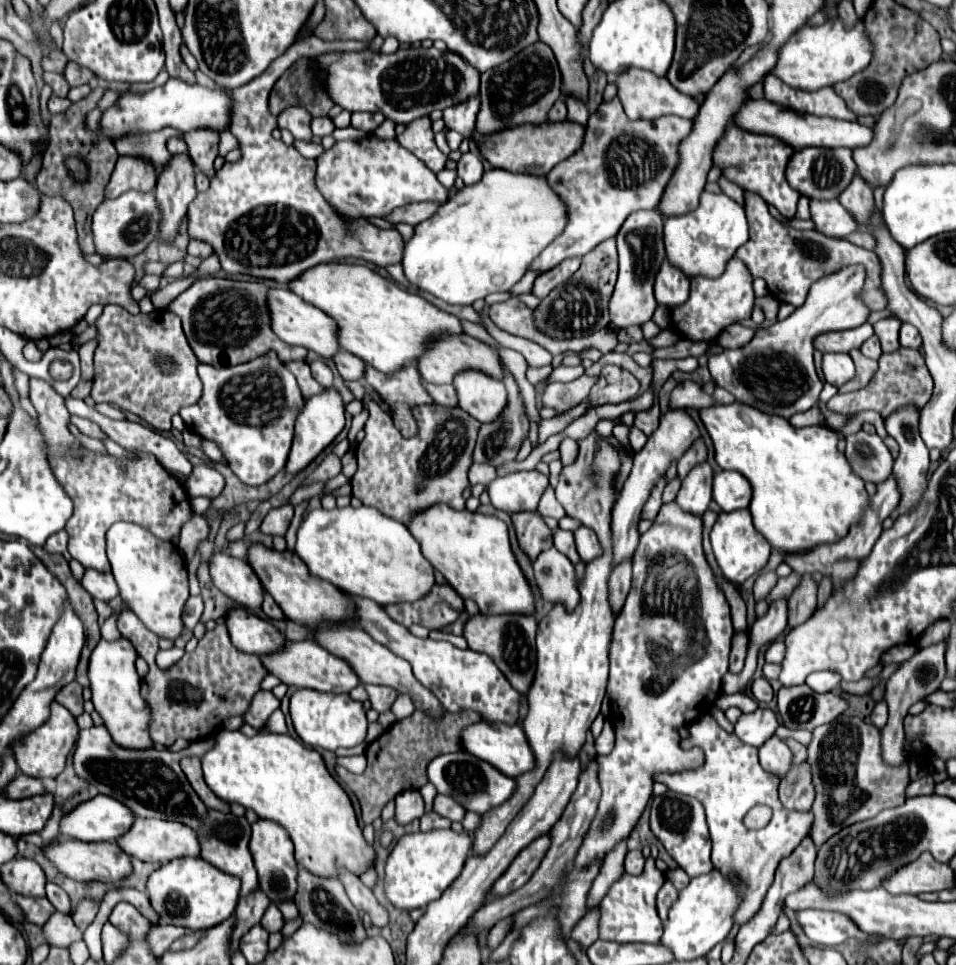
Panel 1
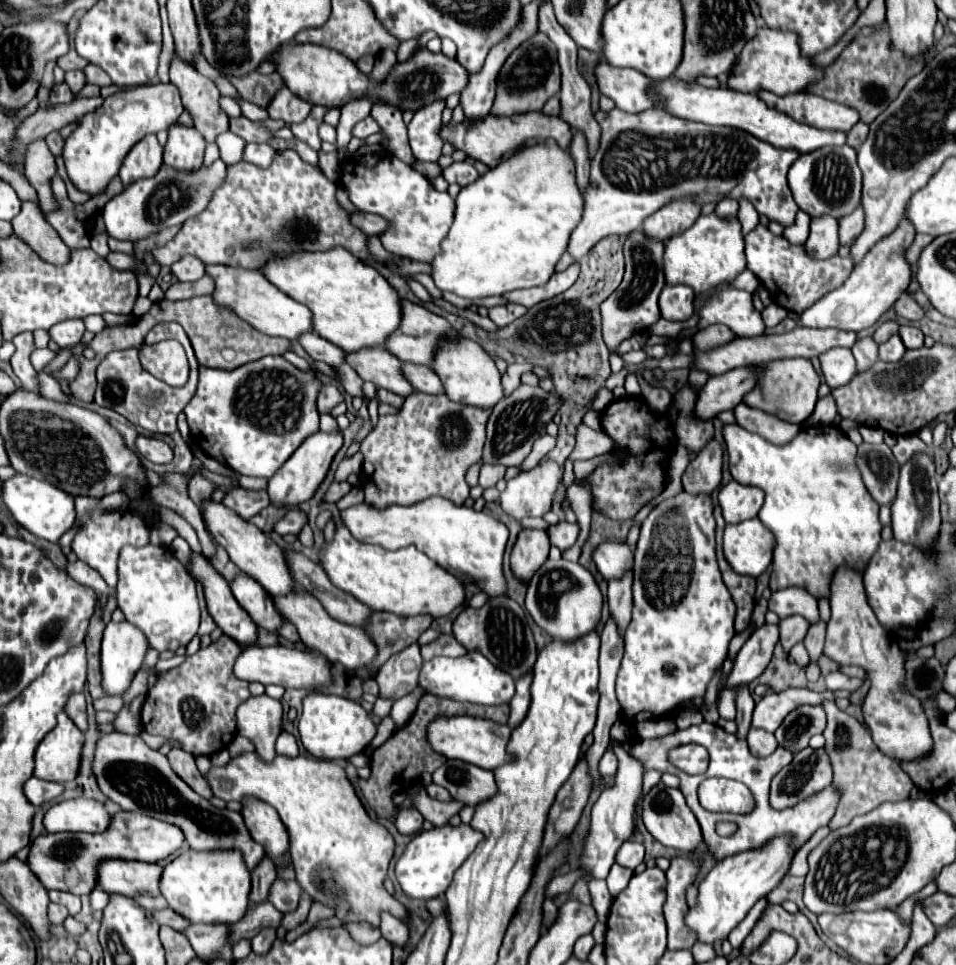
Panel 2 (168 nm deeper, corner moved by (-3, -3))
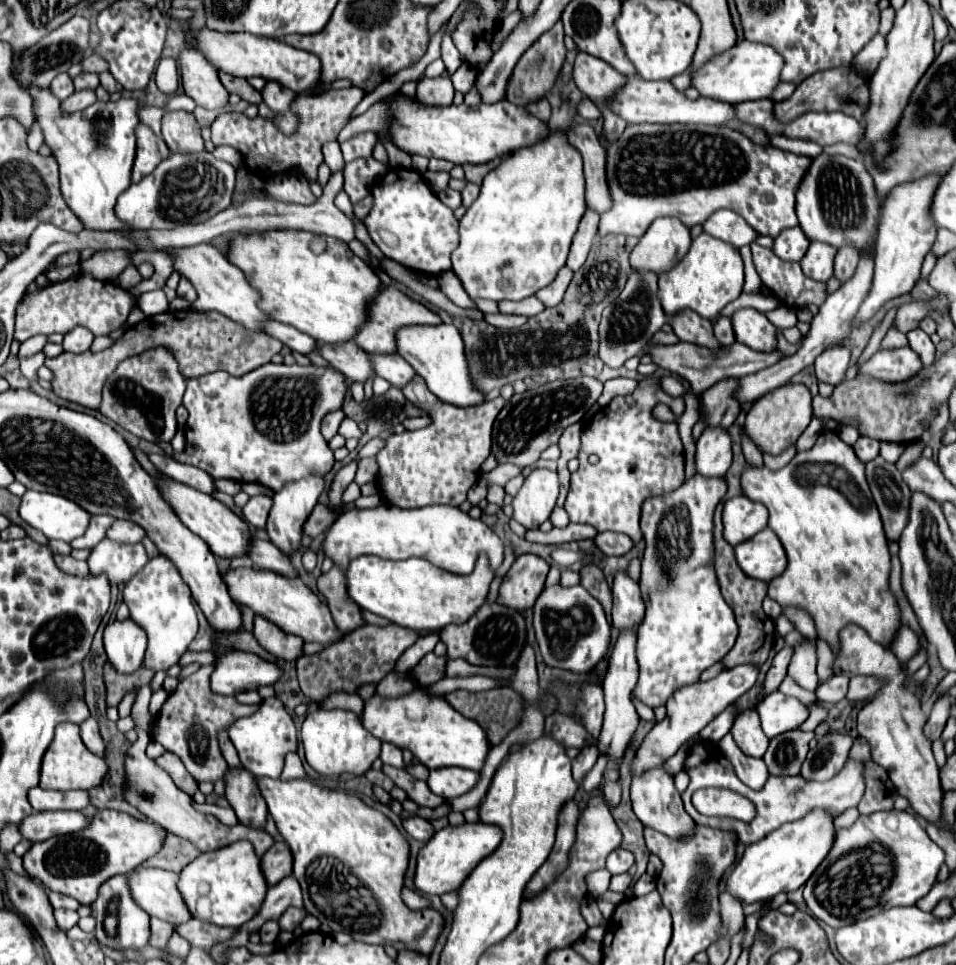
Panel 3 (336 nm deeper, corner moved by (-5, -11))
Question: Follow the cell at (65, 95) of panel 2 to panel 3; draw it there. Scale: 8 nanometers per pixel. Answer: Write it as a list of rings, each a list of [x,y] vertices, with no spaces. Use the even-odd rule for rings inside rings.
[[[59,73],[59,77],[55,77],[55,79],[51,81],[51,91],[53,91],[55,95],[59,95],[61,101],[67,99],[67,97],[75,91],[75,89],[73,89],[73,79],[71,79],[67,73]]]

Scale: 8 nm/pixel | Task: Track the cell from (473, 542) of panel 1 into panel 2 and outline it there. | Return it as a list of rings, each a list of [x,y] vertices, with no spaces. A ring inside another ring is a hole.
[[[429,497],[417,505],[377,511],[361,503],[341,511],[341,519],[347,529],[365,543],[375,543],[385,549],[399,549],[415,543],[429,559],[441,565],[445,571],[453,573],[463,583],[475,583],[489,599],[507,595],[507,581],[503,575],[503,551],[507,545],[507,527],[487,513],[477,513],[471,507],[455,505],[445,497]]]

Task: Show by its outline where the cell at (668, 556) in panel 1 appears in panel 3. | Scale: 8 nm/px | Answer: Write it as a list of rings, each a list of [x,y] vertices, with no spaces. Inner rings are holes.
[[[693,475],[679,489],[649,497],[643,501],[641,509],[641,531],[645,539],[645,557],[641,565],[641,595],[647,605],[645,619],[637,635],[637,661],[639,661],[639,681],[635,695],[649,707],[665,705],[669,695],[681,685],[691,685],[699,681],[701,671],[719,663],[735,645],[737,623],[721,597],[715,569],[713,569],[713,511],[717,503],[725,497],[727,481],[725,477],[699,477]]]

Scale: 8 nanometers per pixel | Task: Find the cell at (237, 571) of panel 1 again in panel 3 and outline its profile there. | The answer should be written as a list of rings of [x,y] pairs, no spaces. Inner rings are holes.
[[[255,617],[253,635],[259,641],[259,645],[265,651],[269,651],[271,655],[275,655],[277,659],[295,661],[303,655],[303,639],[301,637],[283,633],[277,625],[273,625],[271,621],[265,621],[263,617]]]

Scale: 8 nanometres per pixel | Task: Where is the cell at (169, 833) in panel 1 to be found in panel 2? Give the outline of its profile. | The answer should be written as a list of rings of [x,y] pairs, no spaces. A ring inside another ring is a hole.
[[[121,811],[113,815],[113,823],[105,833],[45,833],[31,843],[29,867],[45,885],[45,889],[69,891],[73,895],[89,895],[97,883],[97,863],[107,857],[135,859],[143,863],[159,863],[185,843],[185,835],[175,825],[157,821],[141,813]]]

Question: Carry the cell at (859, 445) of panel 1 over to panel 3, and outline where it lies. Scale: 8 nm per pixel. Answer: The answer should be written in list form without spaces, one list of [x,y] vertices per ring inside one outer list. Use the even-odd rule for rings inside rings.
[[[875,457],[867,463],[867,481],[881,513],[883,529],[889,541],[899,541],[905,525],[911,503],[911,491],[901,479],[901,473],[893,463],[887,463],[881,457]]]

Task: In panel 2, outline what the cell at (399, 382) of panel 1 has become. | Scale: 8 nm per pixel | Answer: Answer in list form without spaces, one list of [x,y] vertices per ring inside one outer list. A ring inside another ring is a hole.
[[[361,349],[357,353],[349,353],[347,363],[363,381],[373,381],[377,387],[383,387],[391,393],[409,397],[415,391],[403,375],[401,361],[387,349]]]

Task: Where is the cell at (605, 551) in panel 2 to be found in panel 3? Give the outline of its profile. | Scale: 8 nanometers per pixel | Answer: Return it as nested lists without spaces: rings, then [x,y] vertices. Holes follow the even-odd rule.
[[[615,573],[613,581],[613,611],[611,621],[617,629],[629,629],[631,625],[639,627],[643,621],[643,599],[639,585],[625,573]]]

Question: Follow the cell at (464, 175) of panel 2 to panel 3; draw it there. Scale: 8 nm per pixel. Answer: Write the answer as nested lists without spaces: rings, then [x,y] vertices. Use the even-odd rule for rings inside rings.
[[[467,183],[467,187],[461,191],[461,195],[463,195],[463,207],[469,209],[471,203],[473,203],[473,201],[477,199],[477,195],[479,195],[479,187],[473,185],[473,183]]]

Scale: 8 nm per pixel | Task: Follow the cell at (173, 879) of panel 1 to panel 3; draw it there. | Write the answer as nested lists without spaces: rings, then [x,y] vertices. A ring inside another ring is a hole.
[[[237,841],[235,845],[201,853],[179,873],[179,891],[195,919],[215,923],[219,927],[241,927],[251,921],[263,903],[267,893],[267,881],[259,873],[259,857],[251,849],[249,841]]]

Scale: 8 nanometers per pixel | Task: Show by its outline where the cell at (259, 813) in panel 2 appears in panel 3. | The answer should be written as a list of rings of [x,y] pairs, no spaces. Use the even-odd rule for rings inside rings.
[[[243,767],[229,769],[223,775],[225,797],[243,825],[263,829],[267,821],[267,805],[259,793],[253,773]]]

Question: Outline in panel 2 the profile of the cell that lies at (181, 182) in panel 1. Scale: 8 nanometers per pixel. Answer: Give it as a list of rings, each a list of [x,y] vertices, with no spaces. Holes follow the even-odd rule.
[[[171,125],[169,141],[165,145],[163,163],[181,173],[197,171],[203,165],[205,141],[195,129]]]

